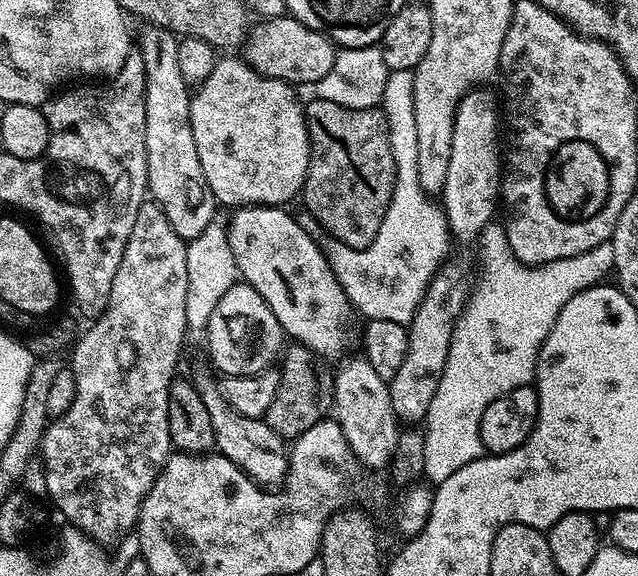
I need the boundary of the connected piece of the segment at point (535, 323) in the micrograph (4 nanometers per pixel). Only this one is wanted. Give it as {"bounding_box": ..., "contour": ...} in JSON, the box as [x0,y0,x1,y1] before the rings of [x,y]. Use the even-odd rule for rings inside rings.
{"bounding_box":[422,221,614,485],"contour":[[[493,221],[484,226],[478,236],[479,243],[484,272],[478,275],[478,282],[468,302],[464,304],[464,312],[456,321],[450,341],[450,353],[446,357],[446,369],[442,373],[442,381],[438,381],[438,393],[434,393],[434,401],[430,401],[428,418],[422,424],[426,441],[423,478],[429,479],[427,482],[432,485],[446,481],[446,477],[458,473],[462,465],[485,454],[480,440],[480,426],[482,413],[486,413],[486,405],[514,389],[529,386],[535,380],[540,350],[550,329],[554,329],[554,321],[558,321],[558,313],[562,313],[562,305],[566,305],[570,297],[582,293],[587,287],[597,286],[603,280],[600,278],[614,268],[611,242],[598,245],[586,253],[578,253],[574,257],[541,263],[538,267],[529,267],[527,263],[520,263],[512,256],[508,238],[499,222]]]}

